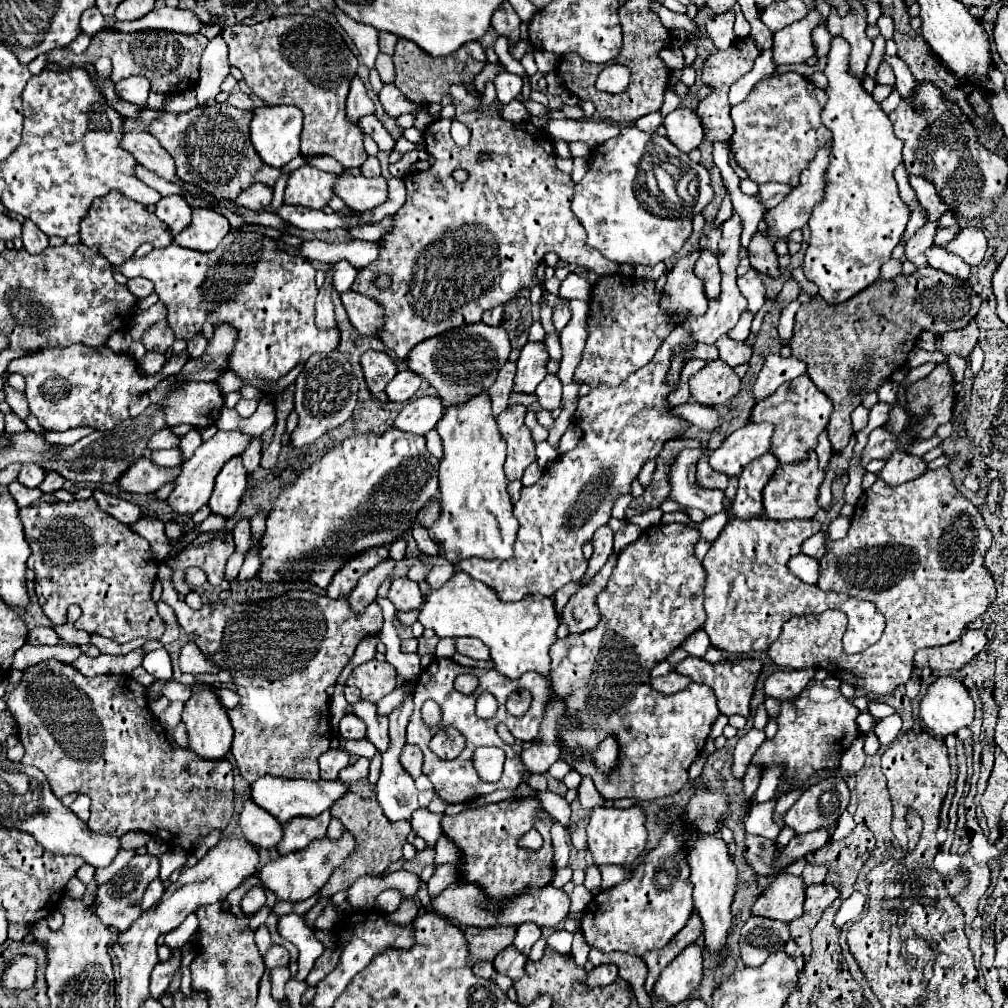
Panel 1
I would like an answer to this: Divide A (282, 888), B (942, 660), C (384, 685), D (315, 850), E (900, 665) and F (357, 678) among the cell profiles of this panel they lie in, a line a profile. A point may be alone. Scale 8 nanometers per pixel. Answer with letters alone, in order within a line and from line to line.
A D
B
C F
E

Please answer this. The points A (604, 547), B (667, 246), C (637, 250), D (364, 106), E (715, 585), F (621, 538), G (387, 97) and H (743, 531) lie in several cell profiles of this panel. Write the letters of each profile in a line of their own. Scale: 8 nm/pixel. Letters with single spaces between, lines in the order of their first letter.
A
B C
D
E H
F
G

